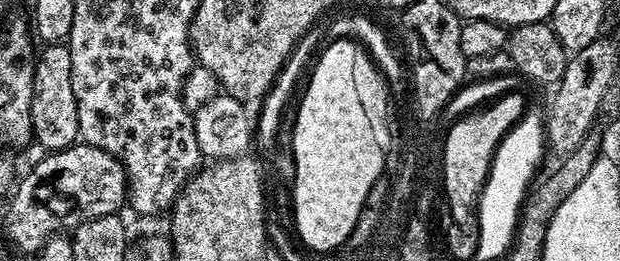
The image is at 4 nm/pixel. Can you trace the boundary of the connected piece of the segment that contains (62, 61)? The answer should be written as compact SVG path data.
M67 44L44 45L42 49L38 51L35 59L31 128L34 141L39 141L44 146L44 151L58 152L67 150L80 141L77 96L73 96L71 47Z

